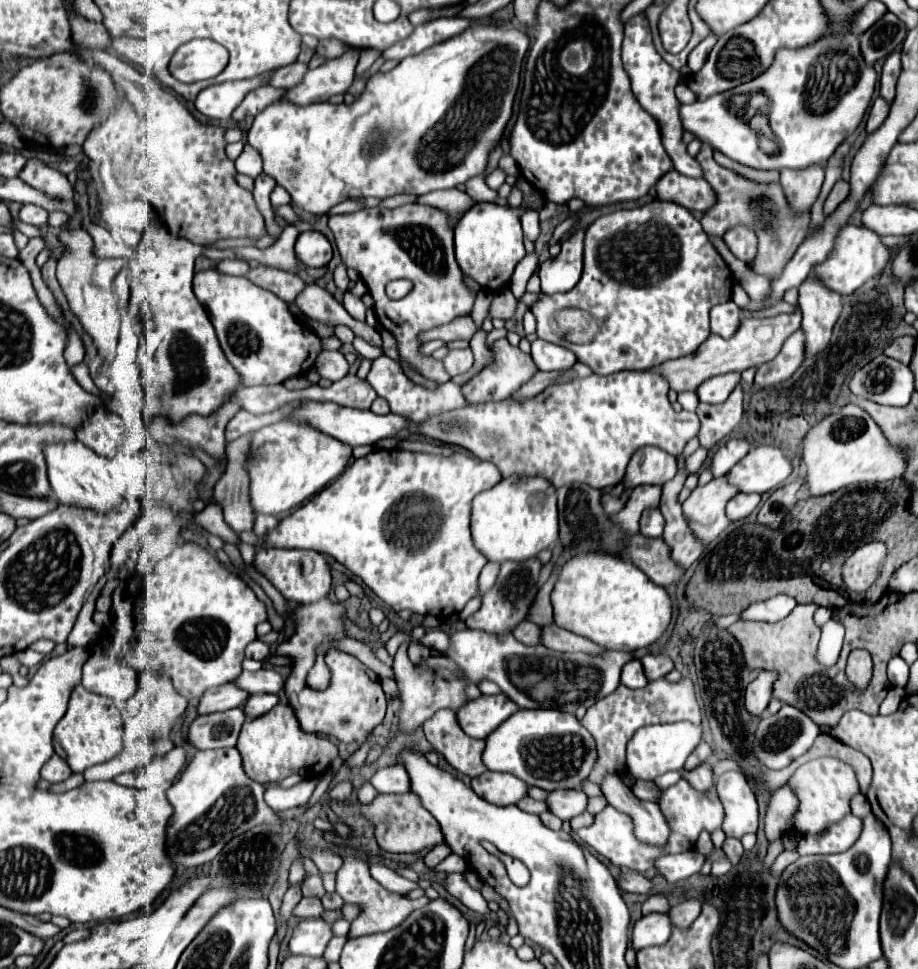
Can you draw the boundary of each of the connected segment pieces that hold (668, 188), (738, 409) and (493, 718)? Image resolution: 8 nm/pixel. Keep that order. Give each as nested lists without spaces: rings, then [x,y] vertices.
[[[676,170],[660,178],[660,182],[656,184],[656,192],[660,200],[676,202],[688,210],[698,212],[706,212],[716,204],[716,192],[706,180],[684,178],[682,174],[676,174]]]
[[[738,384],[734,388],[734,392],[728,396],[726,402],[722,402],[720,406],[708,406],[702,404],[696,410],[702,428],[698,432],[698,440],[700,446],[710,450],[712,446],[716,446],[720,440],[724,440],[740,422],[742,422],[742,386]]]
[[[480,696],[478,700],[470,700],[464,710],[458,710],[460,726],[464,726],[464,732],[472,738],[488,738],[504,720],[508,720],[514,712],[518,712],[518,706],[506,696]]]

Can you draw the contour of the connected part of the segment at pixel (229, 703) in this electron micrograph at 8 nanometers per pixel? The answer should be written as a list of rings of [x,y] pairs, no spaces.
[[[228,682],[224,686],[218,686],[216,690],[204,692],[204,696],[200,698],[198,714],[222,712],[222,710],[230,710],[230,708],[236,708],[236,706],[244,706],[248,696],[250,694],[246,690],[242,690],[234,682]]]

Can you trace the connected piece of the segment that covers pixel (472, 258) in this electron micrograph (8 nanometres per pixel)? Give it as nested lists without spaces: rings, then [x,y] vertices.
[[[480,202],[474,204],[456,224],[454,228],[454,244],[456,244],[456,260],[460,270],[478,282],[482,288],[490,292],[504,290],[510,284],[510,276],[516,264],[526,256],[522,244],[522,226],[520,216],[528,208],[522,204],[520,208]]]

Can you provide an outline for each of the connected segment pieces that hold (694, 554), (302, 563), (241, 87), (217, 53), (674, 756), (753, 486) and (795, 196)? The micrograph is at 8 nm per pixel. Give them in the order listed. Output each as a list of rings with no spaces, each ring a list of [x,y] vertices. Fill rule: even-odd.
[[[676,456],[678,458],[678,466],[680,466],[680,474],[676,474],[676,478],[672,482],[666,482],[662,486],[662,504],[660,504],[660,510],[666,518],[666,528],[664,528],[664,540],[668,542],[668,546],[672,548],[672,558],[676,562],[680,562],[680,566],[688,568],[692,566],[704,552],[706,544],[702,544],[690,530],[688,522],[684,520],[684,514],[682,514],[682,508],[680,504],[676,502],[676,496],[678,492],[682,490],[684,486],[684,480],[686,480],[686,470],[684,470],[684,458],[682,456]]]
[[[268,548],[256,552],[256,568],[276,586],[276,590],[296,604],[312,604],[328,596],[332,590],[330,564],[320,552],[314,550],[286,550],[286,548]]]
[[[264,78],[208,86],[196,96],[196,108],[212,120],[230,120],[234,108],[244,100],[250,90],[258,88],[260,82],[264,82]]]
[[[192,40],[176,50],[170,74],[180,82],[198,82],[218,76],[228,64],[228,50],[212,40]]]
[[[692,722],[644,726],[634,734],[632,742],[628,744],[628,752],[626,752],[628,770],[634,778],[640,780],[654,780],[656,776],[668,770],[682,770],[686,758],[696,750],[700,742],[702,742],[702,726]]]
[[[774,446],[752,448],[752,450],[730,470],[732,482],[736,482],[742,492],[758,492],[758,494],[764,494],[764,492],[770,492],[770,490],[780,488],[780,486],[788,480],[790,474],[792,474],[792,462],[788,460],[788,456],[786,456],[780,448],[774,448]]]
[[[810,166],[808,170],[782,170],[780,184],[794,216],[810,212],[824,182],[824,168]]]

